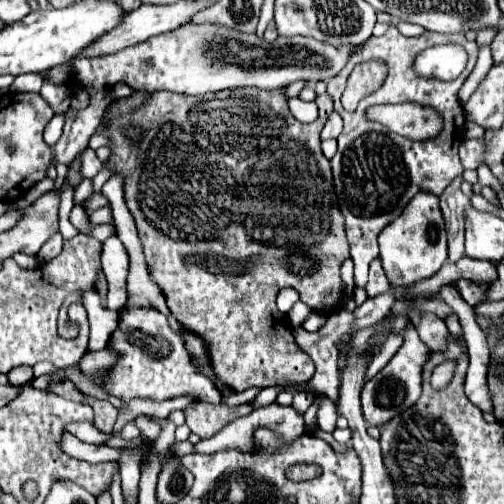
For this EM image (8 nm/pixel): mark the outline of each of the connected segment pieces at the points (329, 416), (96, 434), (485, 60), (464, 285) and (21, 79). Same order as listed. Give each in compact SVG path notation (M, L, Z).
M327 397L320 404L319 412L317 412L317 422L319 422L319 428L323 432L333 432L335 430L335 422L337 422L336 406L335 402L331 402Z
M73 422L73 424L67 424L65 430L71 432L71 434L75 434L79 440L93 442L93 444L105 444L111 436L115 436L115 434L103 434L91 422Z
M481 46L481 48L479 48L479 58L477 58L477 64L475 64L475 68L473 68L471 76L465 80L463 88L459 90L459 100L461 100L461 104L465 104L465 102L471 98L471 94L475 92L475 88L477 88L477 86L485 80L487 72L491 70L491 66L493 66L493 60L491 60L491 50L489 50L489 48L485 48L485 46Z
M457 280L457 288L461 288L463 298L471 306L475 306L475 304L479 304L479 302L485 300L485 290L489 286L485 286L485 284L473 284L473 282L467 282L467 280Z
M25 74L25 76L17 76L11 88L15 92L39 92L41 84L43 82L41 82L39 74Z

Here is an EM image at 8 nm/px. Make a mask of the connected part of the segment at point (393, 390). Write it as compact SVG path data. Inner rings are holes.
M407 320L401 336L403 336L403 346L397 350L391 362L377 376L373 376L361 390L363 414L371 426L385 424L385 420L391 420L393 416L397 416L397 412L403 412L405 408L409 408L409 404L415 404L417 398L421 396L421 364L425 364L429 348L419 340L419 334L411 320Z

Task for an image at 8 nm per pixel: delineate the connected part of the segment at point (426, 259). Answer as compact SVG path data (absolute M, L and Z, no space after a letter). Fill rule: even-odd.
M419 192L407 204L405 212L379 234L379 248L385 274L393 286L409 286L437 274L447 262L447 230L439 208L439 196Z

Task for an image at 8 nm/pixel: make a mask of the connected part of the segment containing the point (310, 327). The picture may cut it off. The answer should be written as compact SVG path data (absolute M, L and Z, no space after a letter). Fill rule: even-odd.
M311 312L311 314L307 316L307 320L303 322L303 326L305 326L305 330L307 330L307 332L317 332L317 330L325 324L325 320L327 320L327 314Z

